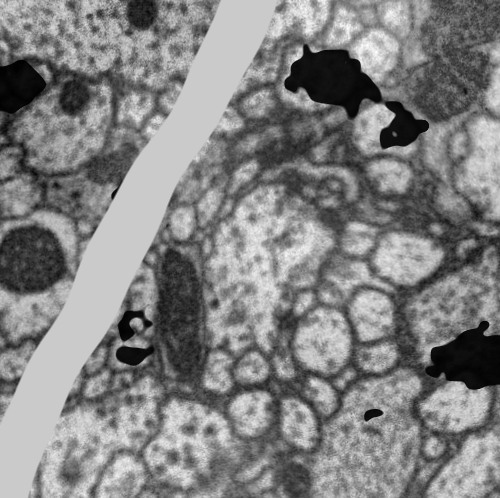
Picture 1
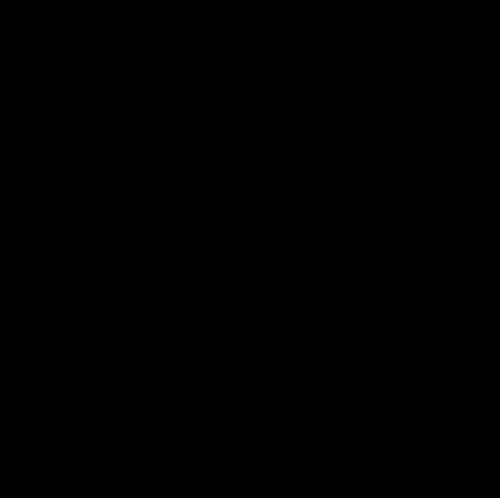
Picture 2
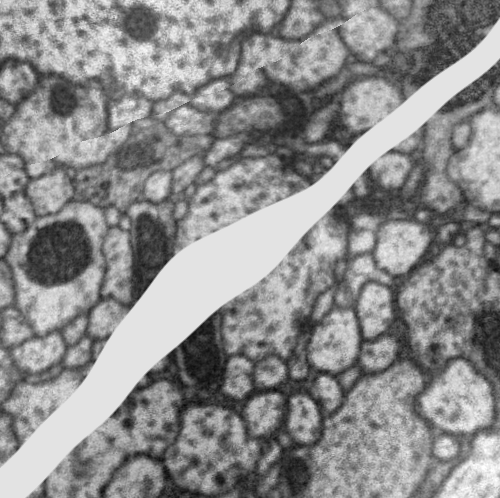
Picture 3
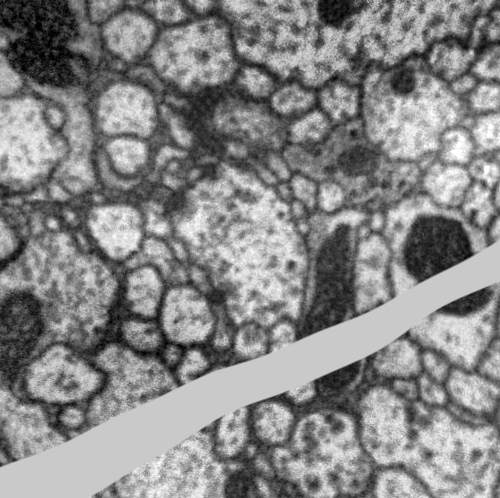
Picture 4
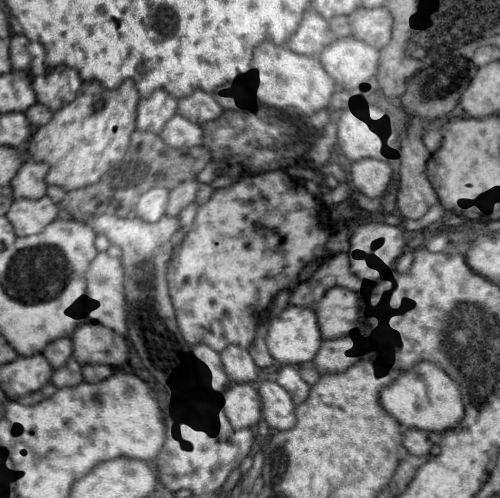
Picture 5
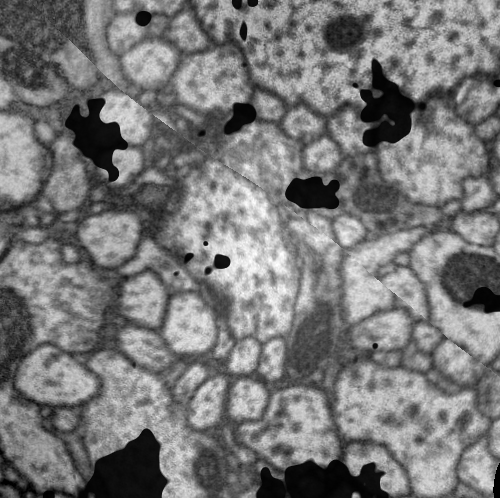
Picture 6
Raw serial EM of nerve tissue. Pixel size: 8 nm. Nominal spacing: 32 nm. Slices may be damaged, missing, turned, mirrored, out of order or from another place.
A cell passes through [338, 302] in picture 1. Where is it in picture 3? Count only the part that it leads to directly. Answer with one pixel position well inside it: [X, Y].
[362, 269]

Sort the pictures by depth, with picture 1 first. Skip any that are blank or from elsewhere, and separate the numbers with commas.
1, 3, 4, 5, 6

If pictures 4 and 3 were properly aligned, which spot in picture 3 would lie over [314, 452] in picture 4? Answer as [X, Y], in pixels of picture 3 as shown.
[221, 448]

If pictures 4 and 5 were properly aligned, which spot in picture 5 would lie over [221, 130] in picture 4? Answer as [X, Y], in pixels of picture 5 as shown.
[276, 142]

